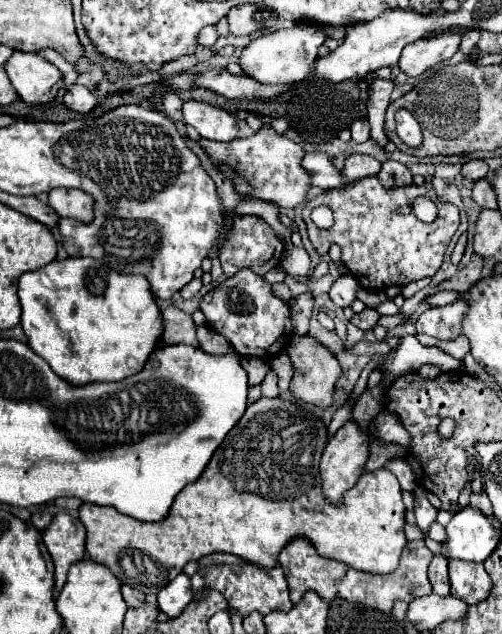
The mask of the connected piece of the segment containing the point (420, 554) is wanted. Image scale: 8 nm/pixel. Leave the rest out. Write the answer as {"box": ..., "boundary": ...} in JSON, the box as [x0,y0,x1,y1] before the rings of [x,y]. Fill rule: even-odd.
{"box":[336,541,434,613],"boundary":[[[408,541],[408,545],[404,547],[404,553],[402,553],[402,565],[394,573],[372,575],[372,573],[364,573],[358,569],[348,569],[348,573],[336,581],[338,595],[350,603],[358,603],[364,607],[372,607],[372,609],[390,613],[394,601],[398,601],[398,599],[404,599],[406,603],[410,603],[416,597],[424,597],[424,595],[432,593],[432,585],[426,577],[432,557],[434,557],[434,553],[424,545],[424,541]]]}

